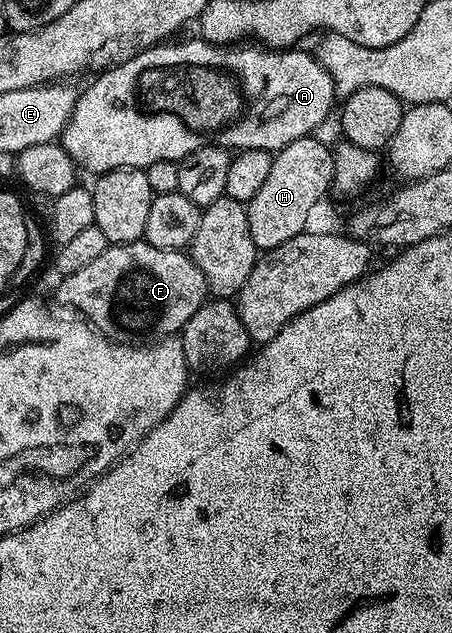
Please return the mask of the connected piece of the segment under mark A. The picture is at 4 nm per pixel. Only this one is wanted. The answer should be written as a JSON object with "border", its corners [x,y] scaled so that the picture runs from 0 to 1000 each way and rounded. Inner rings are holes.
{"border":[[[447,62],[431,65],[396,65],[389,71],[381,68],[354,68],[336,71],[332,77],[316,79],[299,88],[270,96],[263,103],[248,103],[246,107],[226,111],[219,122],[186,147],[173,148],[166,174],[148,191],[135,212],[135,227],[164,251],[177,269],[195,267],[201,276],[239,273],[252,267],[314,267],[358,254],[398,256],[416,248],[427,239],[436,239],[456,229],[487,229],[493,235],[527,239],[531,235],[597,235],[615,239],[628,235],[639,226],[648,226],[668,216],[686,216],[699,209],[697,202],[721,188],[732,179],[732,171],[746,166],[737,125],[719,106],[686,82],[668,84],[668,76],[646,74],[639,77],[595,77],[588,74],[562,74],[564,77],[520,77],[500,71],[465,71]]]}

